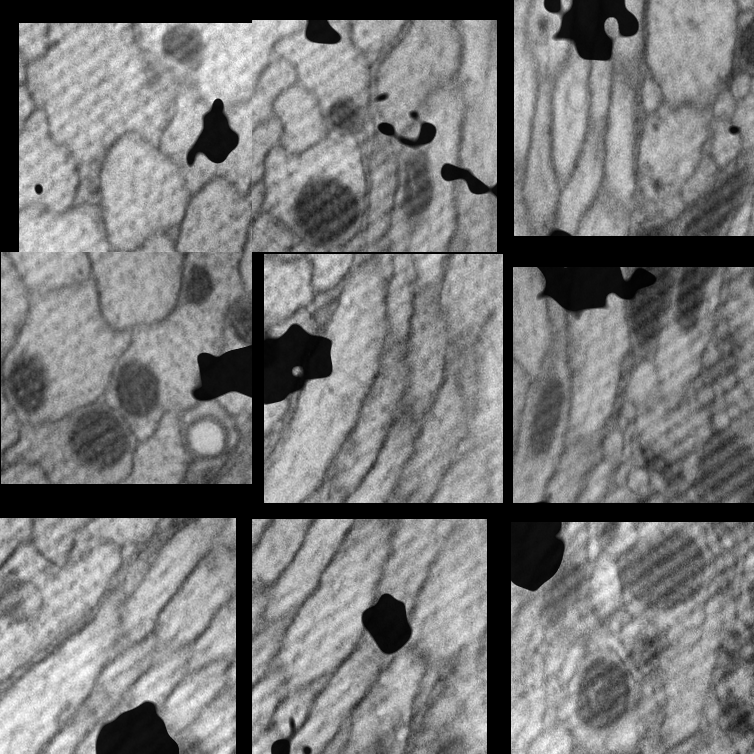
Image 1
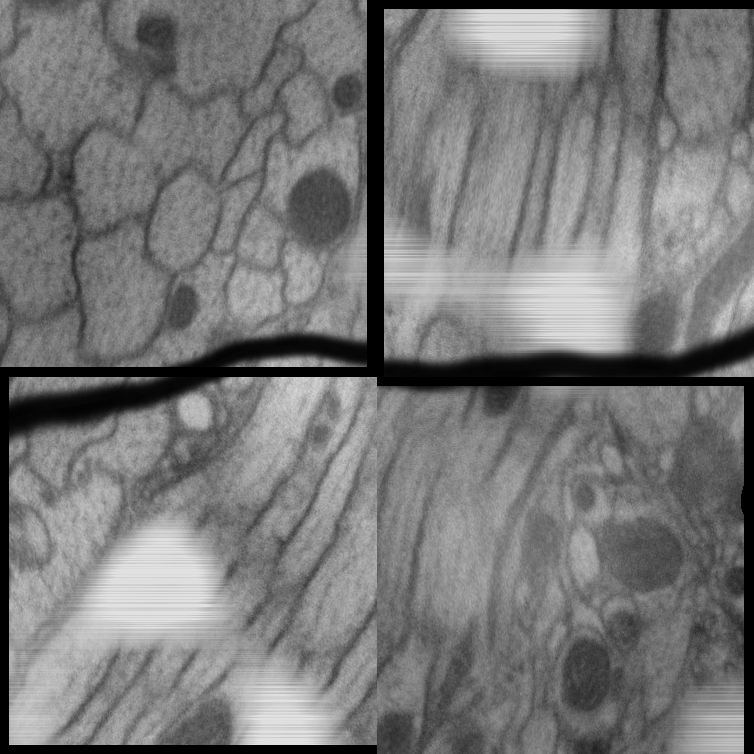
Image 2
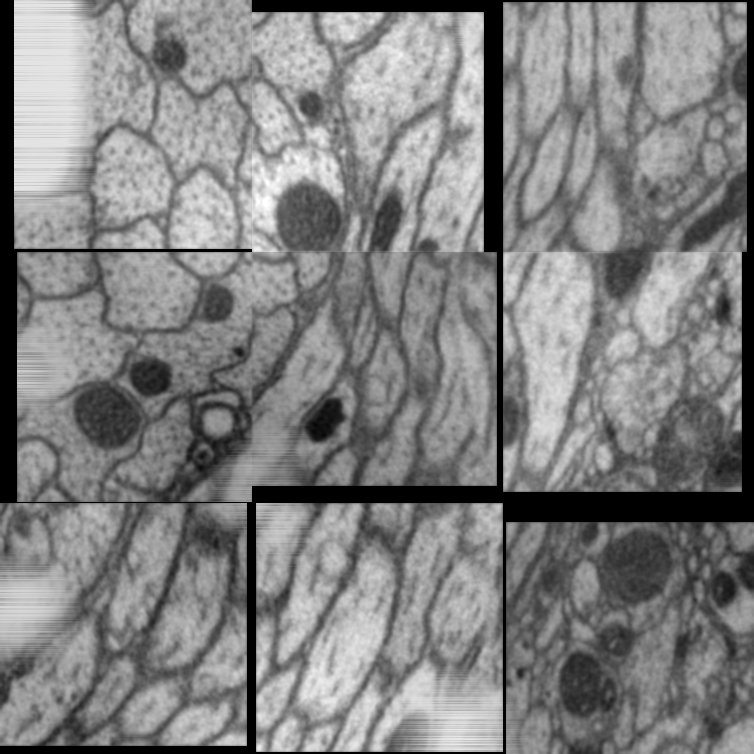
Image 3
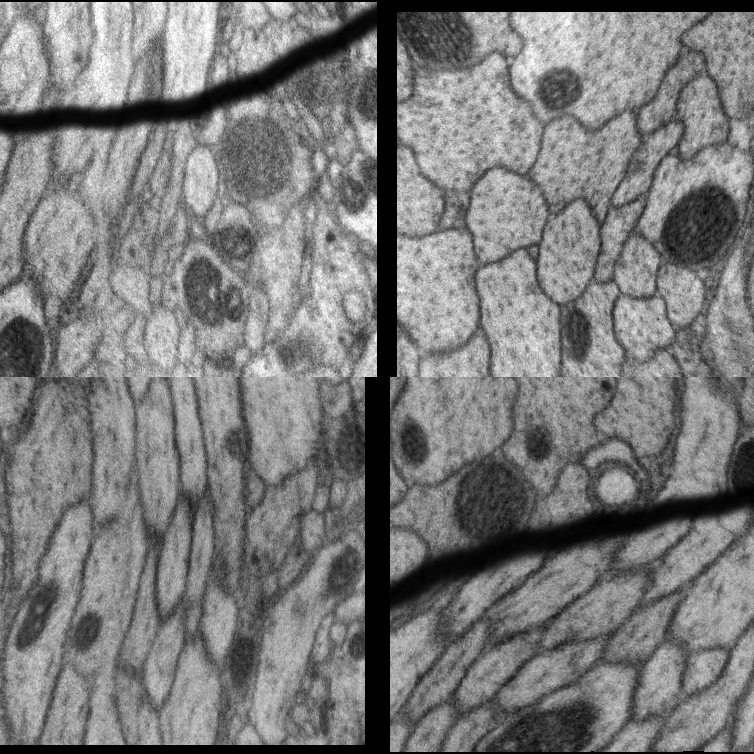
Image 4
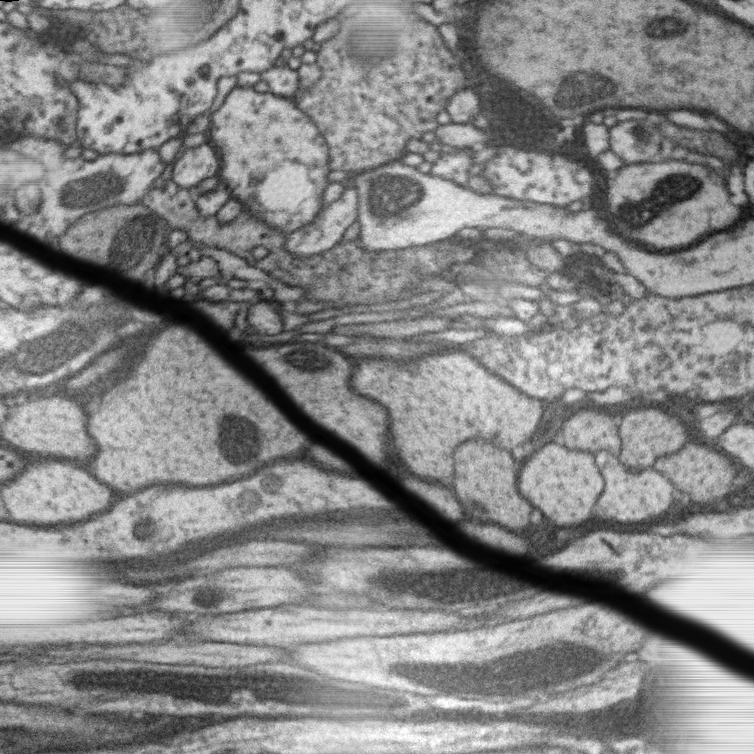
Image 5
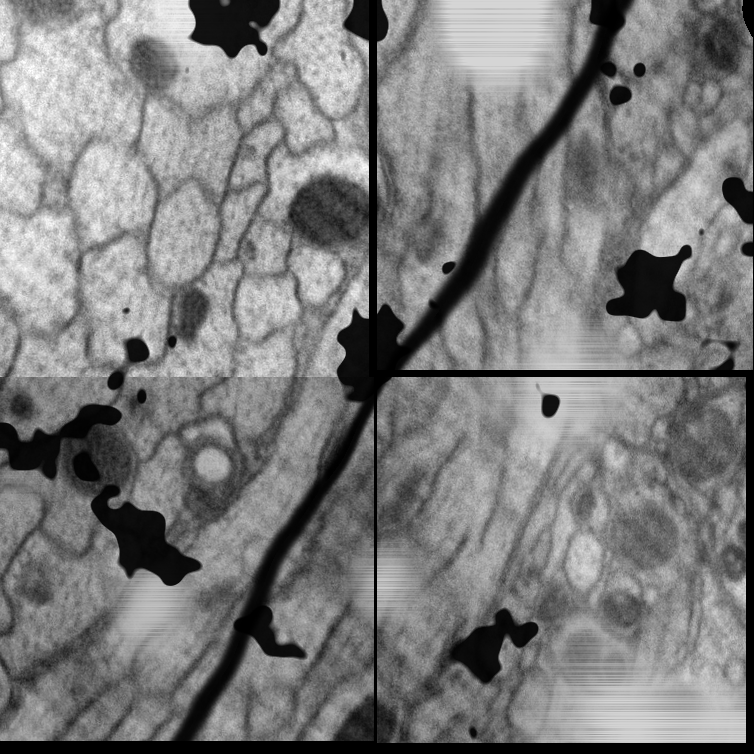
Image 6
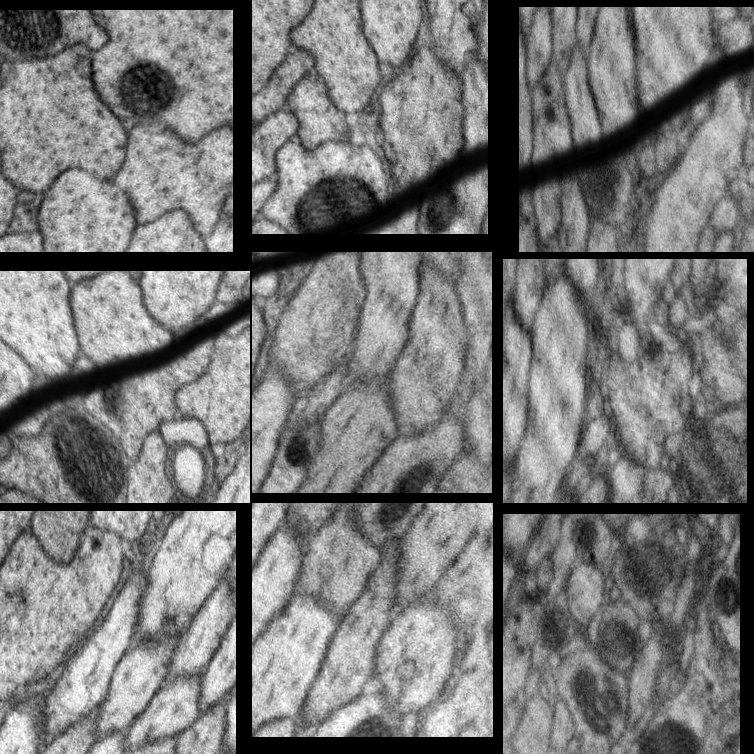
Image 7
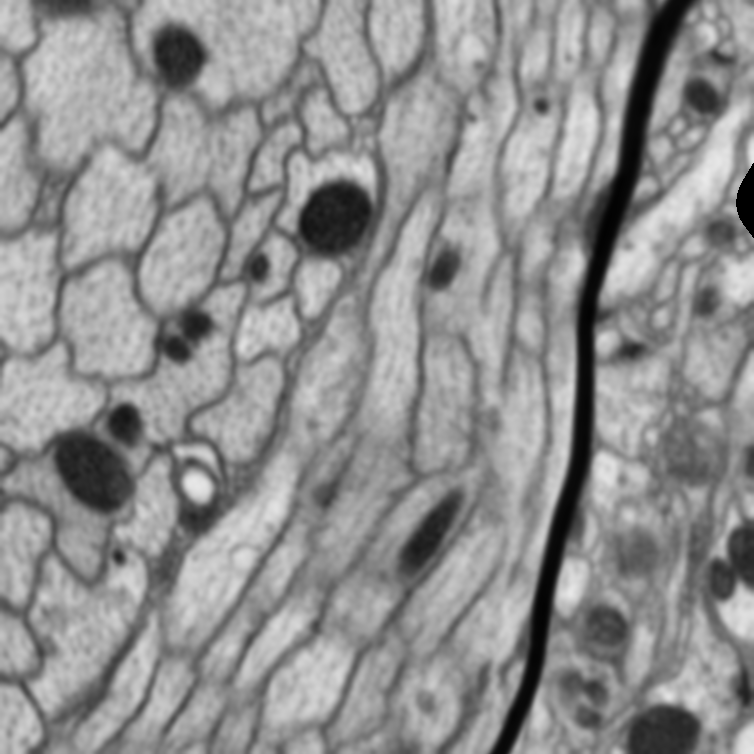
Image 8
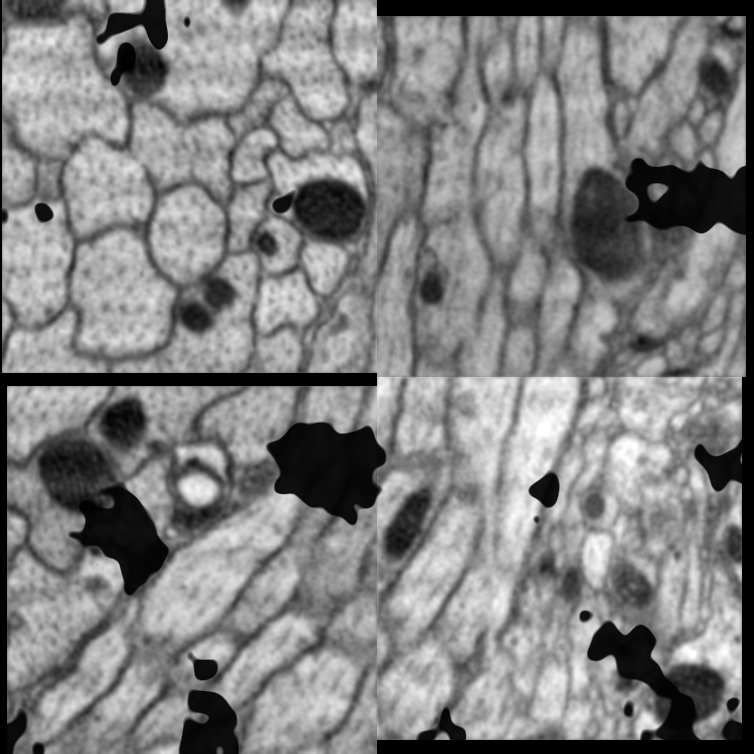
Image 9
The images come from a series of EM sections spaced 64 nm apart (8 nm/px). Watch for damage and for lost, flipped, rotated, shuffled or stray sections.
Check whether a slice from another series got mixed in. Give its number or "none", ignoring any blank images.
5

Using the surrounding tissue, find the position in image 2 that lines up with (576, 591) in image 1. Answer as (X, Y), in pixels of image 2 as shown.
(554, 552)

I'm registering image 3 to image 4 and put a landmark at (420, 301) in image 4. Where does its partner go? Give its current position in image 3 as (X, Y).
(37, 261)

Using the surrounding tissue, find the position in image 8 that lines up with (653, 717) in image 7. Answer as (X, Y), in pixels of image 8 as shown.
(646, 702)

